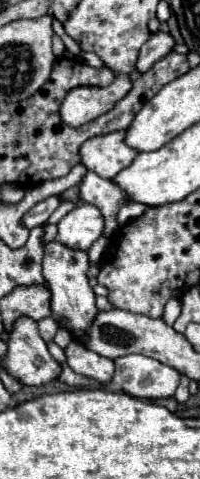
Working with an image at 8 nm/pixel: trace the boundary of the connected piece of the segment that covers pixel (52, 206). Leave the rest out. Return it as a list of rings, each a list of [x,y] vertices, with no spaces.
[[[49,197],[49,199],[37,203],[33,209],[29,209],[29,211],[23,215],[21,225],[27,227],[27,229],[33,229],[33,227],[37,227],[37,225],[43,225],[57,207],[59,207],[59,197]]]

